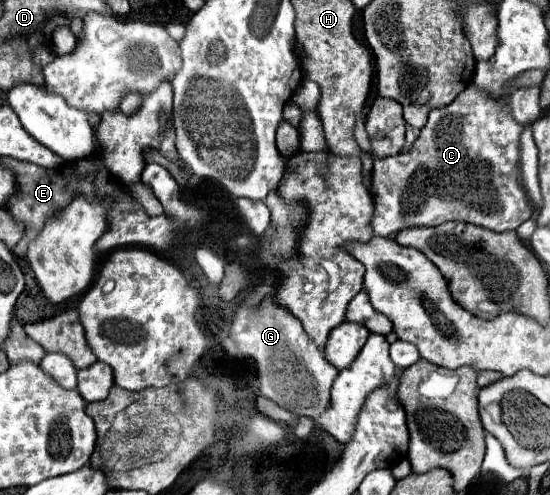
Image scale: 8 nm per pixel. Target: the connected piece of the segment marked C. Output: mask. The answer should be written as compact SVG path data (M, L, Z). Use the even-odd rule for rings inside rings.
M468 85L450 105L430 111L426 125L422 127L418 139L408 153L380 159L372 155L370 139L365 129L366 116L376 97L372 95L367 99L356 122L356 143L364 153L372 157L372 199L376 207L372 217L374 235L394 237L394 233L406 227L436 227L446 221L462 221L492 231L508 231L530 219L532 205L526 199L526 191L520 183L518 173L518 139L524 127L516 123L516 119L508 111L508 105L502 103L502 99L492 99L492 95L488 95L486 91Z

